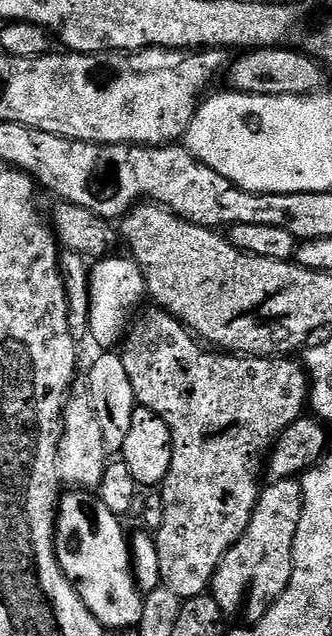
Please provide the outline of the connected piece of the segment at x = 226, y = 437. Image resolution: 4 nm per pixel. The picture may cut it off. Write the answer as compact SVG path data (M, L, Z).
M152 307L152 310L144 318L142 317L129 328L122 342L122 356L126 363L126 375L130 375L130 387L134 387L137 406L154 411L154 415L161 417L166 423L166 427L170 427L170 435L172 436L172 462L170 463L170 471L166 475L162 486L164 499L162 527L155 530L154 533L159 566L161 567L160 584L165 585L170 591L174 591L174 595L178 595L182 599L202 597L209 592L212 576L215 575L216 569L220 566L220 560L224 558L226 551L230 551L230 547L234 547L234 543L238 543L238 539L244 534L250 519L254 515L262 488L262 470L265 468L268 454L272 452L273 445L286 431L286 427L290 427L290 423L297 421L309 404L310 378L303 364L299 360L291 361L293 358L288 355L246 357L223 351L213 351L201 344L192 330L185 327L177 317L171 317L170 314L159 307Z

